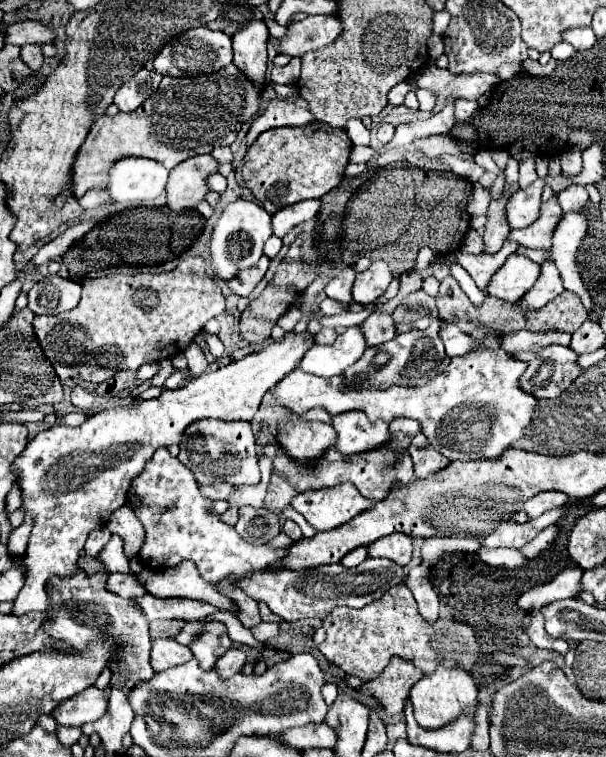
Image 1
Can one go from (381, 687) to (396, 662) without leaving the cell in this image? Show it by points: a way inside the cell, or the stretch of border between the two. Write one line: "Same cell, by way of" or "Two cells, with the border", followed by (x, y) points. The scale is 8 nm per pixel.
Same cell, by way of (383, 680)

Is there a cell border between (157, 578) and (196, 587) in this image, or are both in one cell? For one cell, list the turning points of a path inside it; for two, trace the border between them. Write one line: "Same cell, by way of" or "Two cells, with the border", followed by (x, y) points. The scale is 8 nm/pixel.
Same cell, by way of (177, 589)

